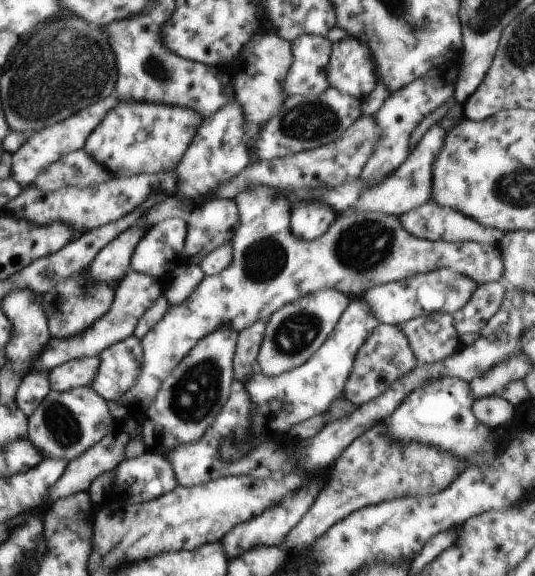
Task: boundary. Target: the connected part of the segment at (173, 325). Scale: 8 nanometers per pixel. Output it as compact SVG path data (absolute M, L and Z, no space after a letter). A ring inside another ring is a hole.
M266 186L256 187L256 189L244 189L242 193L238 193L235 197L235 202L237 203L238 215L241 217L239 228L231 239L231 246L233 249L233 260L230 265L226 267L225 270L218 272L212 276L204 276L204 279L197 285L196 289L192 290L192 293L183 301L180 305L170 306L168 305L165 314L143 335L141 339L141 344L143 347L143 365L141 367L141 375L137 377L136 383L127 392L123 393L123 396L118 396L117 399L108 400L107 406L111 411L113 417L122 417L125 415L134 416L141 418L145 411L150 407L150 404L156 399L158 390L162 387L163 381L174 371L174 368L185 359L186 355L190 353L190 350L203 338L210 335L213 331L218 328L228 328L240 333L243 329L250 327L253 323L257 321L263 321L268 323L269 317L283 305L296 302L302 296L308 295L309 293L317 292L318 290L326 288L334 288L343 291L350 298L360 298L374 286L390 283L393 281L403 280L407 277L431 272L438 268L450 268L451 270L457 271L459 274L464 274L470 279L473 279L477 285L487 284L490 282L503 282L503 271L504 262L499 255L499 249L495 244L491 246L482 245L478 242L473 241L463 241L462 243L456 242L445 242L442 240L427 240L424 238L414 237L409 234L406 229L402 227L400 220L395 215L388 215L382 212L372 212L368 211L354 211L352 213L344 213L338 215L334 220L334 223L326 230L326 233L314 241L304 241L304 239L298 239L293 233L290 233L290 205L286 201L286 194L279 192L280 190L269 188Z

